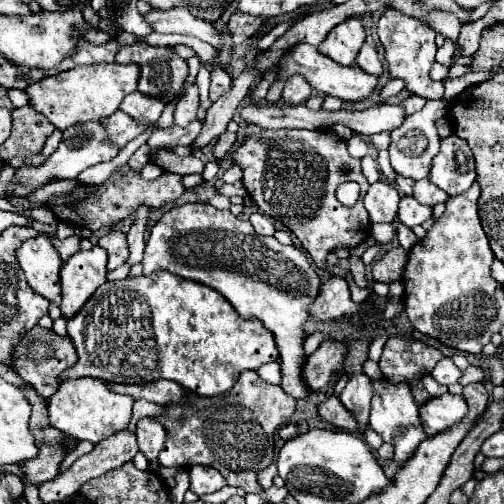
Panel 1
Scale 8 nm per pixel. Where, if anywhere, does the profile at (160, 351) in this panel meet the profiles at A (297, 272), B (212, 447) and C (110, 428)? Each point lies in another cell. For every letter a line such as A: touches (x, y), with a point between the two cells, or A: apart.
A: touches (225, 300)
B: touches (222, 392)
C: touches (84, 376)

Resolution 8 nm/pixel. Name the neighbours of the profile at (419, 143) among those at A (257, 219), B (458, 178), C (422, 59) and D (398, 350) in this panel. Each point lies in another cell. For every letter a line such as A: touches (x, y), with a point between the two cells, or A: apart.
A: apart
B: touches (433, 158)
C: touches (436, 100)
D: apart

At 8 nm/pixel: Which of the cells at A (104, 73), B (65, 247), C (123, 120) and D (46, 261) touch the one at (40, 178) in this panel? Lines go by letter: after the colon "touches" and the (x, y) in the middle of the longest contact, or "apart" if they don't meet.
A: touches (83, 122)
B: apart
C: touches (108, 136)
D: apart

